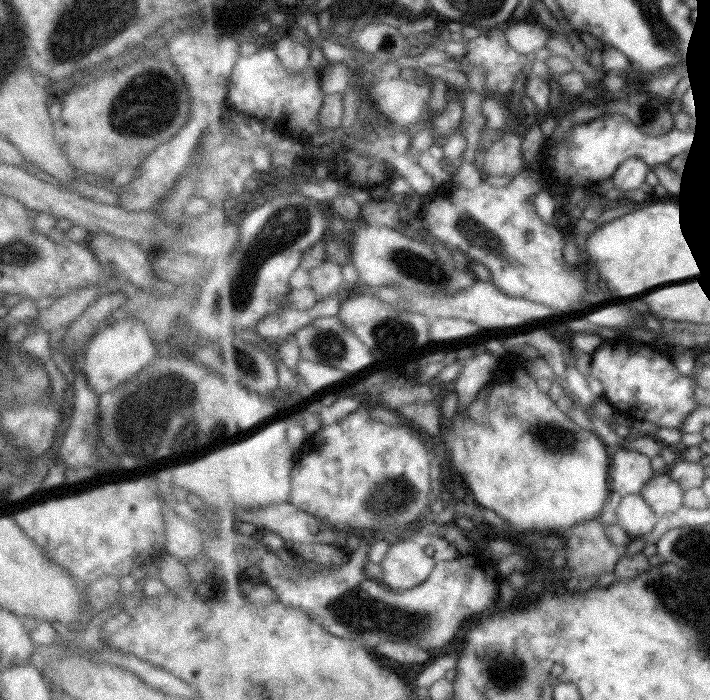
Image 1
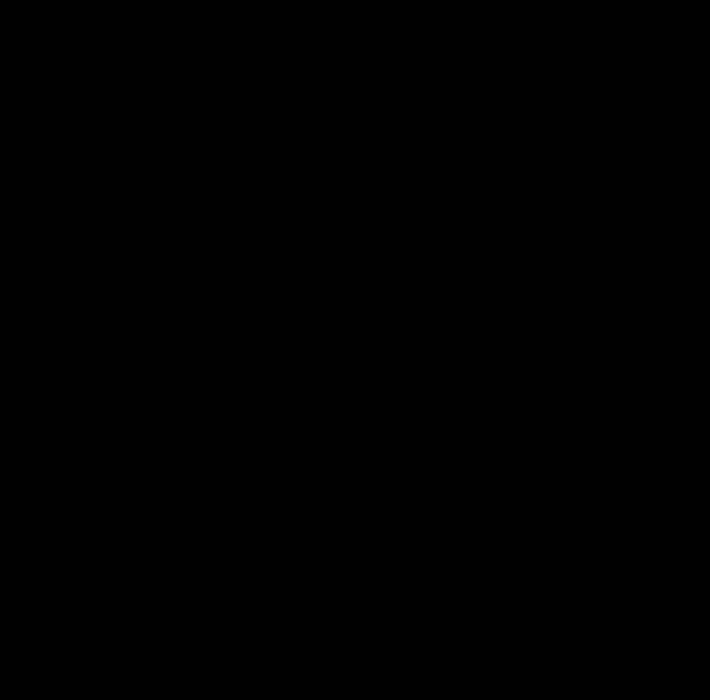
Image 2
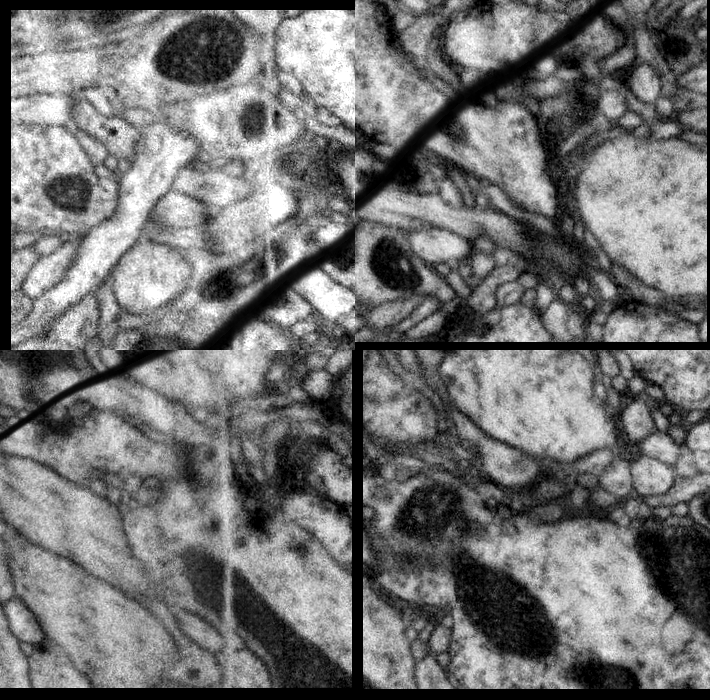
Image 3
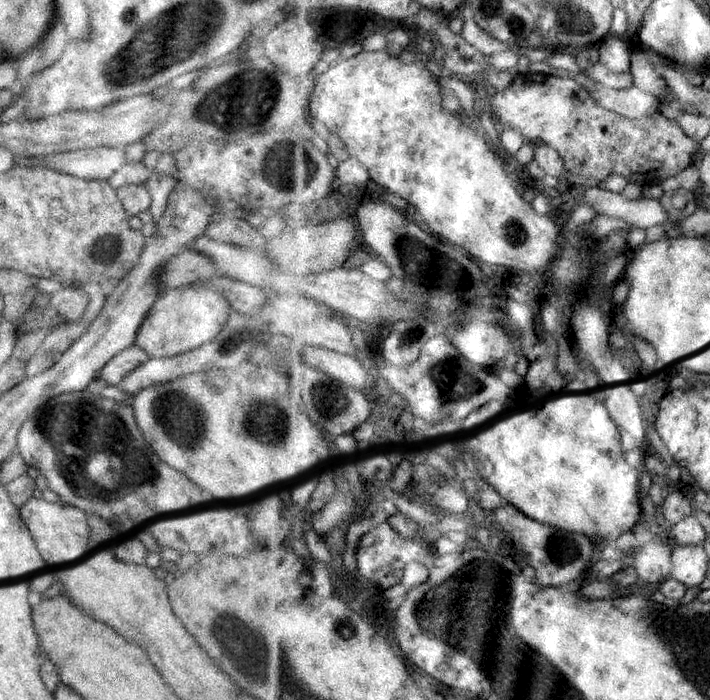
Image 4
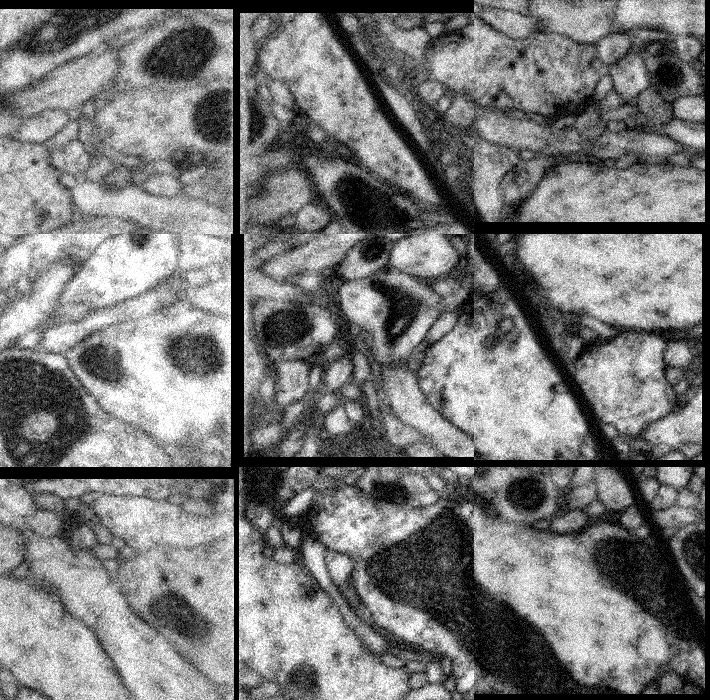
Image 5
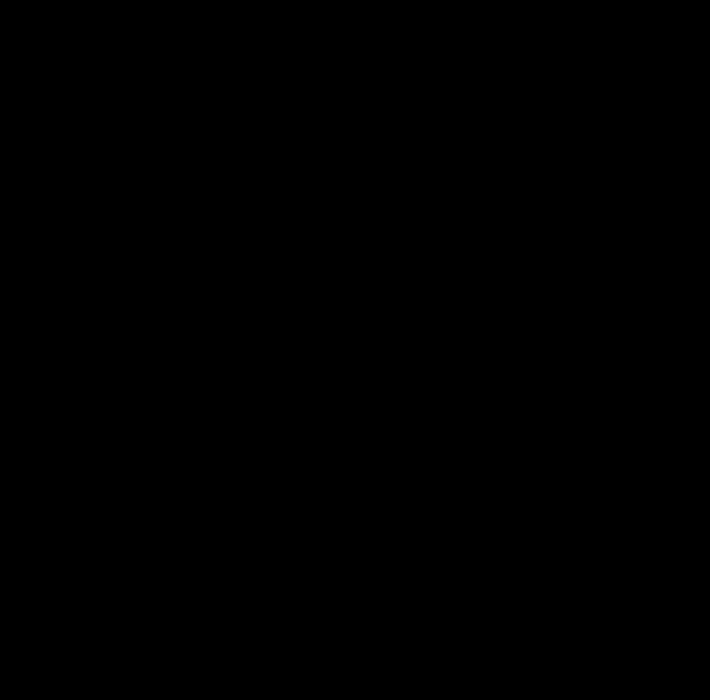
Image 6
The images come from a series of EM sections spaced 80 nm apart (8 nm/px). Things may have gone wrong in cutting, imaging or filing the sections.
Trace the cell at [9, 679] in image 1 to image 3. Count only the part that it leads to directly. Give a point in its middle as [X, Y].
[23, 625]

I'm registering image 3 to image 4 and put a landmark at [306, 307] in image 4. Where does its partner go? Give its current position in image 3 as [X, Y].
[280, 258]

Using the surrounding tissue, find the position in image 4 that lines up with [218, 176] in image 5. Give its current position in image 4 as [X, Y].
[280, 222]

